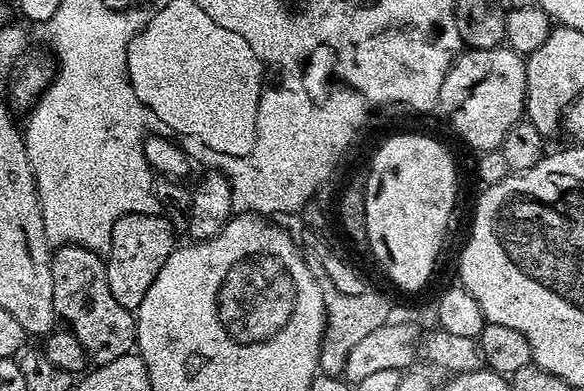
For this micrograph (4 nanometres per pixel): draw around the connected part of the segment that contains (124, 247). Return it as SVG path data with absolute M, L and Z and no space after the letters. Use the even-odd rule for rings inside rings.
M128 214L116 222L110 235L110 247L105 253L106 273L108 274L108 290L112 290L112 298L120 302L120 306L137 310L140 302L144 302L144 294L148 294L148 286L156 282L156 274L160 274L160 266L168 262L174 253L174 228L165 215Z

